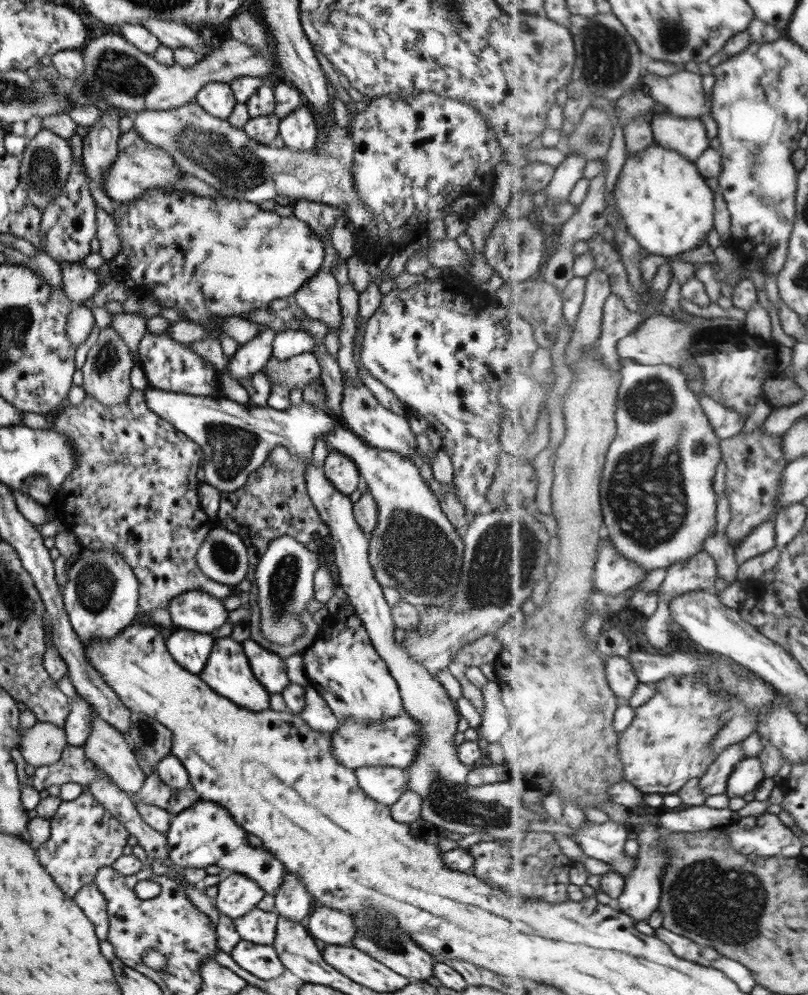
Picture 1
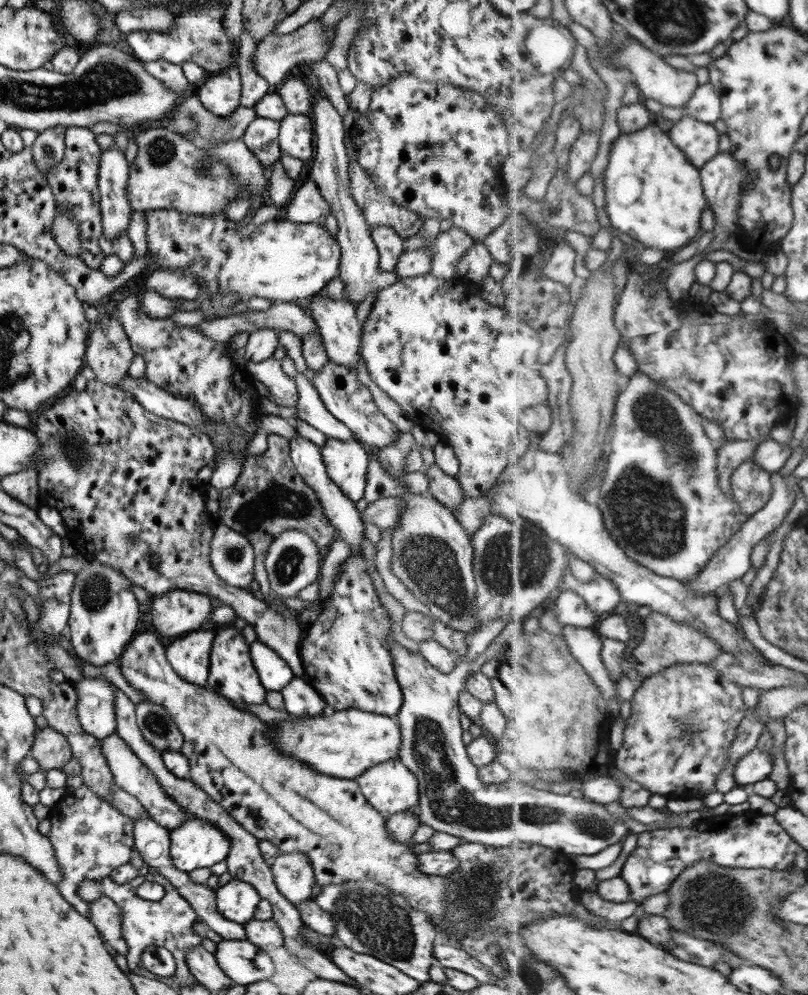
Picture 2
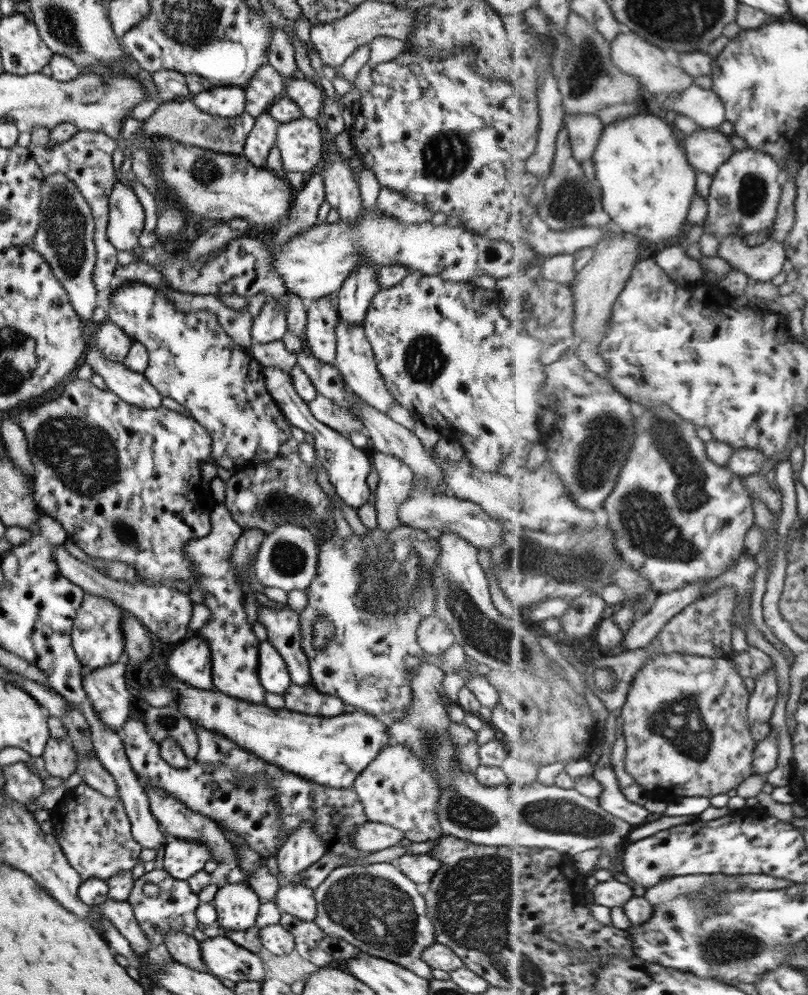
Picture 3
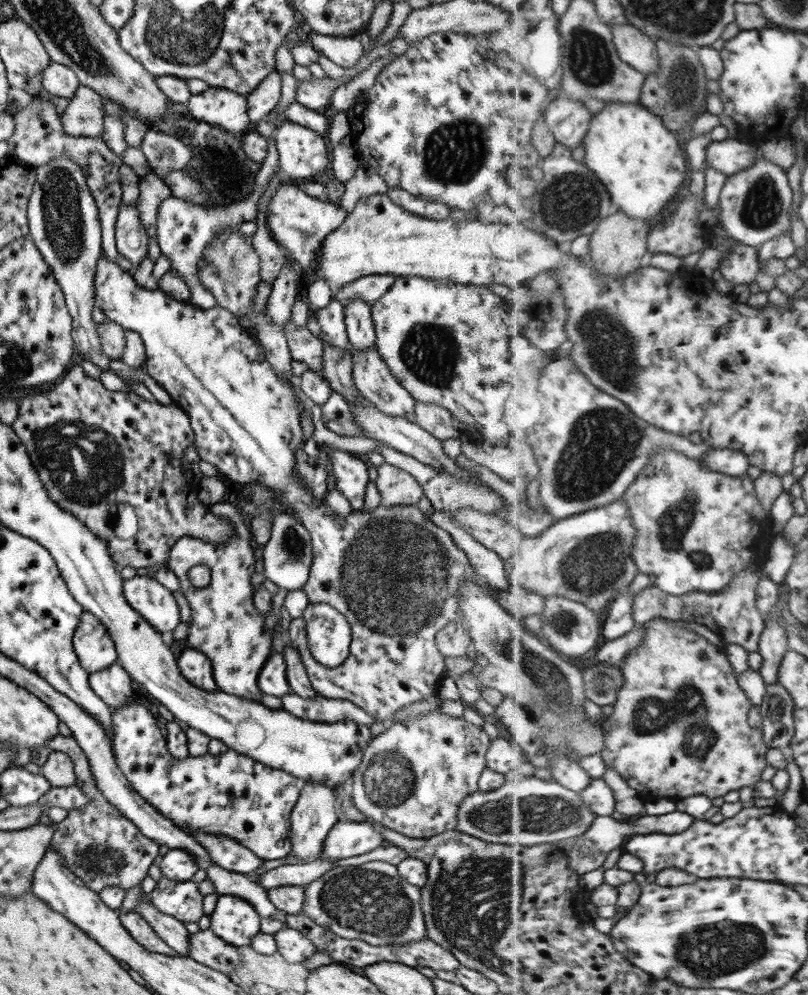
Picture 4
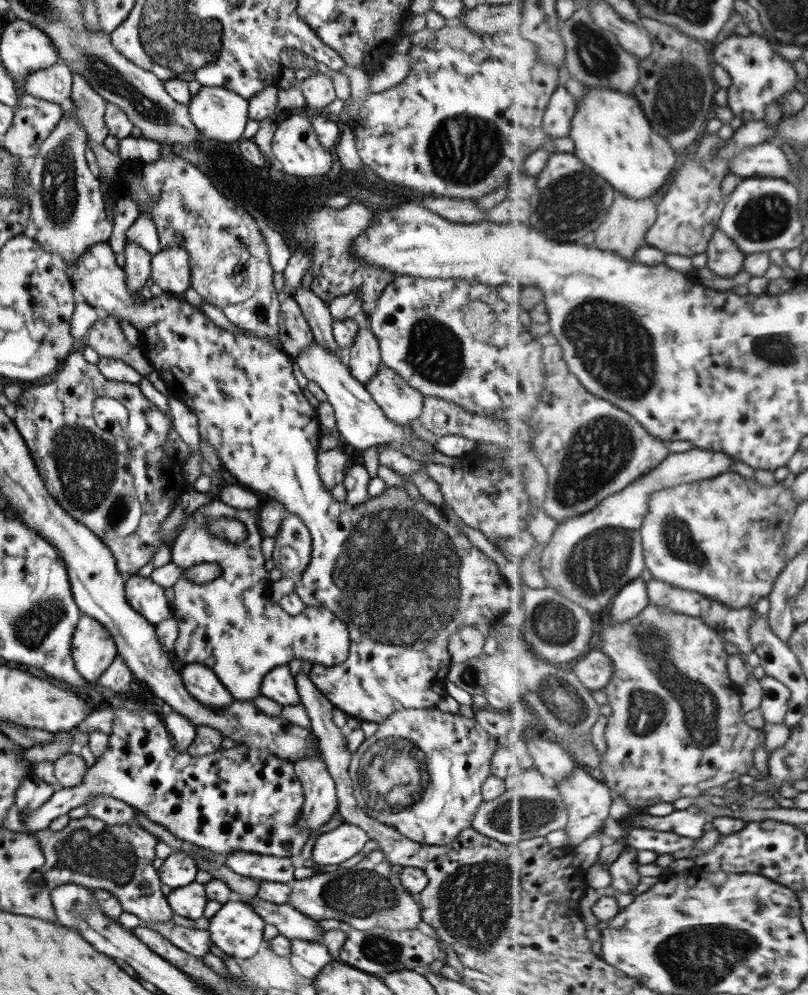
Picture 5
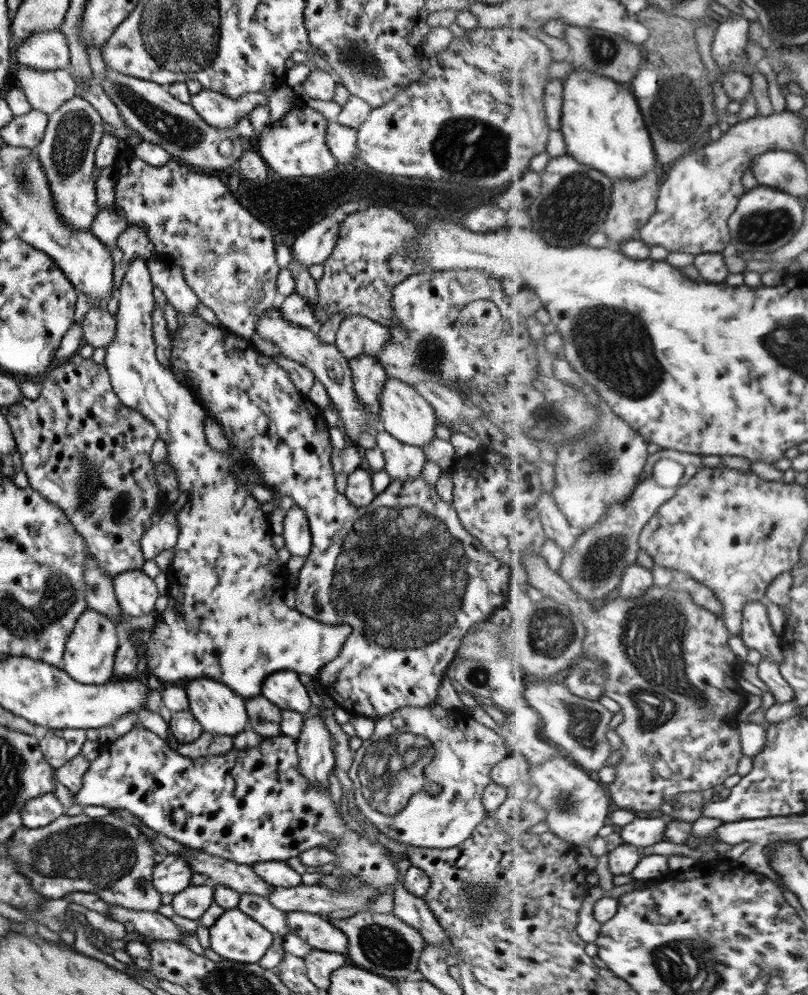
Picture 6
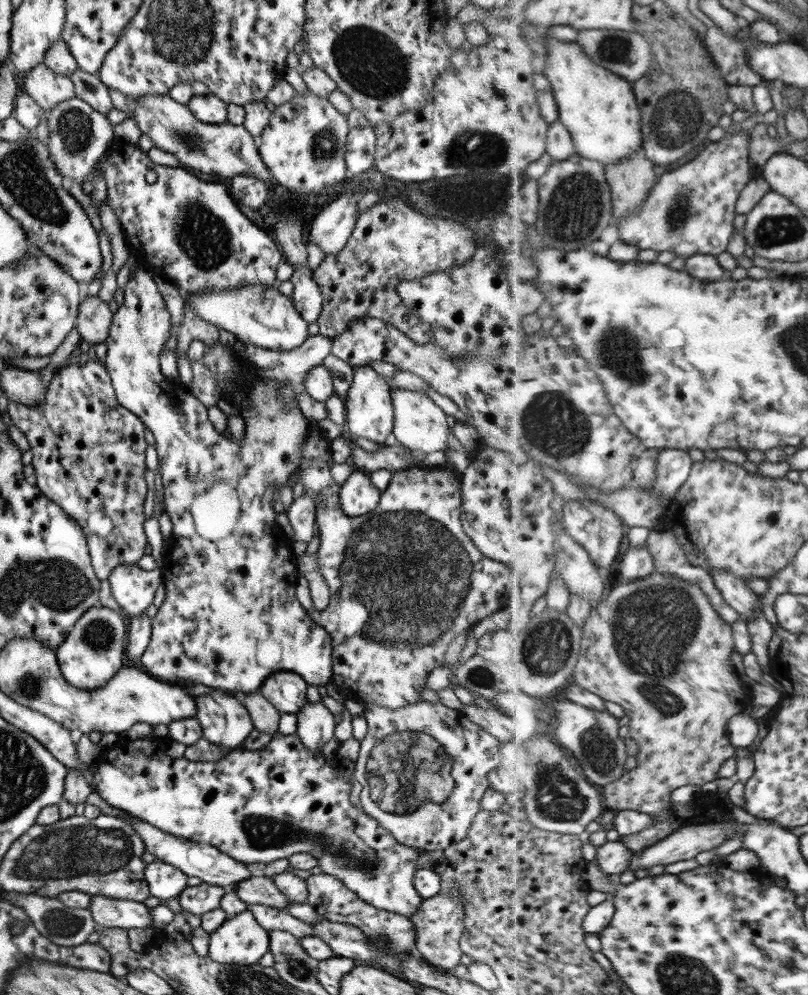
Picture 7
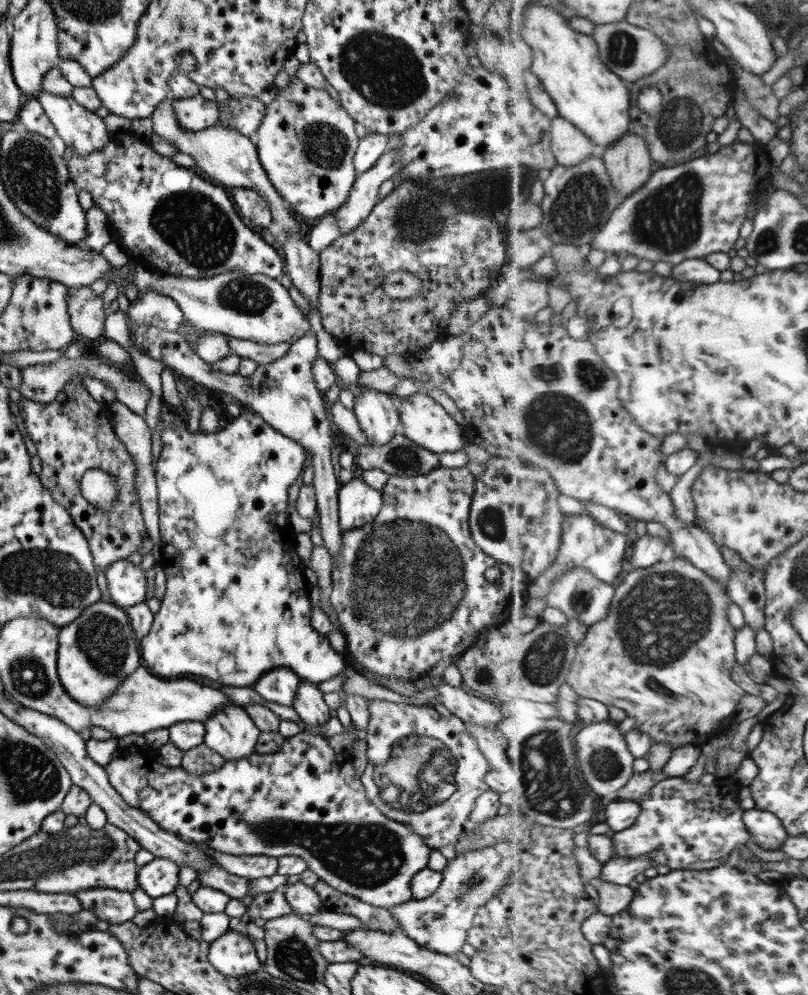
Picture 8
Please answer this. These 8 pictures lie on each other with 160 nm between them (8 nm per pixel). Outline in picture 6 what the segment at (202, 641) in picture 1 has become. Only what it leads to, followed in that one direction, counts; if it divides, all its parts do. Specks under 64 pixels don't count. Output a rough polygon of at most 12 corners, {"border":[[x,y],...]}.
{"border":[[208,678],[187,681],[203,733],[232,739],[249,727],[245,698]]}

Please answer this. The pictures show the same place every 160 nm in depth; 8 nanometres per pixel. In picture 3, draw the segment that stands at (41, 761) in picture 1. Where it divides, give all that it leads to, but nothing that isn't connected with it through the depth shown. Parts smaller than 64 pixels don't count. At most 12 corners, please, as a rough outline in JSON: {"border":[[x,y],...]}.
{"border":[[49,738],[40,754],[49,776],[76,770],[68,740]]}

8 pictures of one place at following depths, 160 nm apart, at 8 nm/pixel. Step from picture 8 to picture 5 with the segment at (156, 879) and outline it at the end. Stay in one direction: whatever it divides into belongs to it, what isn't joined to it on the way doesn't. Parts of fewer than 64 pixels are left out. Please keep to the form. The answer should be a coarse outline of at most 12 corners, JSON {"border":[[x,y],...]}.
{"border":[[172,851],[156,869],[170,889],[189,885],[196,870],[193,858]]}

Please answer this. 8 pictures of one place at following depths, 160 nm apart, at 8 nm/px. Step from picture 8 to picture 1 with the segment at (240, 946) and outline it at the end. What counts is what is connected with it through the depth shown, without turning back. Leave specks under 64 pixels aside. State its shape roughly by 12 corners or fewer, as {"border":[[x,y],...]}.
{"border":[[231,872],[217,884],[215,904],[231,920],[256,907],[263,890]]}

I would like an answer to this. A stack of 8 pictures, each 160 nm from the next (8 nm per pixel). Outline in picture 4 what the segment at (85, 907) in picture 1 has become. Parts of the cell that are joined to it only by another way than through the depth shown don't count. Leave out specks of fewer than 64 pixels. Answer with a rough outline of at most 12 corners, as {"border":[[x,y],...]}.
{"border":[[117,910],[121,926],[144,950],[183,958],[135,910]]}

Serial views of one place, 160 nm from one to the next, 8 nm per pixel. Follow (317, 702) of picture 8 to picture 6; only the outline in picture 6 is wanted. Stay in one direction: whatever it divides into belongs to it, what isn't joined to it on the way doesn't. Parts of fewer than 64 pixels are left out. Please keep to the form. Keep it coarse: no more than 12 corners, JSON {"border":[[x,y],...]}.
{"border":[[313,710],[294,740],[299,772],[327,788],[331,737]]}

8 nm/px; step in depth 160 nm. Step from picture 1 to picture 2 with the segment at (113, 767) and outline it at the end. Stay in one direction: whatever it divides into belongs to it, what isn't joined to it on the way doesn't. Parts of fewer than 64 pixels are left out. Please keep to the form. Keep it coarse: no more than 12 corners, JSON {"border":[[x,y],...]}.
{"border":[[115,734],[99,741],[112,782],[170,831],[191,814]]}

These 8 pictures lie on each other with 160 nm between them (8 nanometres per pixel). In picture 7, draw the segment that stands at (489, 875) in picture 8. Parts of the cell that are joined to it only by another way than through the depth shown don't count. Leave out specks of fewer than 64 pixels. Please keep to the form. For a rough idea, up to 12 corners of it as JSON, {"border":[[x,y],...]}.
{"border":[[462,890],[422,899],[414,952],[451,973],[463,934]]}

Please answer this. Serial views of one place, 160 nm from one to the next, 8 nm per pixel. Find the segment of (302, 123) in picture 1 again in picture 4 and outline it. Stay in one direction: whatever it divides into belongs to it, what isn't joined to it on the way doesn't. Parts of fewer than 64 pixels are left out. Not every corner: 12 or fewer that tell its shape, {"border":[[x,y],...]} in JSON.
{"border":[[286,121],[273,138],[280,172],[307,179],[329,169],[323,137]]}

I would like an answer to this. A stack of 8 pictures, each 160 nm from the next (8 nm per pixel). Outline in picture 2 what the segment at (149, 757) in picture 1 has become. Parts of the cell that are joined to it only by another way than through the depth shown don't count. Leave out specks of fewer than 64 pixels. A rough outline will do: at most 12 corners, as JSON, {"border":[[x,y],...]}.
{"border":[[160,704],[134,705],[141,737],[179,751],[183,736]]}

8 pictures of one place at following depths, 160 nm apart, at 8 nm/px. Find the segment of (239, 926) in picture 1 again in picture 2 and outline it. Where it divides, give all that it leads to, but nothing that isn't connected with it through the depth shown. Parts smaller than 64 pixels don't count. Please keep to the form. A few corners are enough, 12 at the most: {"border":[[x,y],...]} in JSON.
{"border":[[251,918],[241,925],[258,950],[283,947],[281,928],[272,918]]}

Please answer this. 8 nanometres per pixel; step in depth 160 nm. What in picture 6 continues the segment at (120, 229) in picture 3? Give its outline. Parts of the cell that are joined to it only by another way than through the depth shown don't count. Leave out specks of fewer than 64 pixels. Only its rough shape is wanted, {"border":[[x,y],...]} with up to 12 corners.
{"border":[[146,260],[104,367],[167,445],[179,492],[167,606],[141,673],[240,697],[315,678],[352,629],[287,608],[242,465],[159,364]]}

